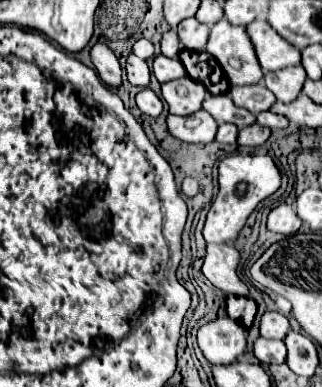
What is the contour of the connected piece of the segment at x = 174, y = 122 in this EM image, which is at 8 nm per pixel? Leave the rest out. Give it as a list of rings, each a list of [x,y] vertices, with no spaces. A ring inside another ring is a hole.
[[[199,110],[191,116],[173,116],[169,114],[167,116],[167,126],[169,126],[169,132],[183,140],[183,142],[213,142],[215,140],[215,134],[217,134],[217,120],[205,112],[205,110]]]

